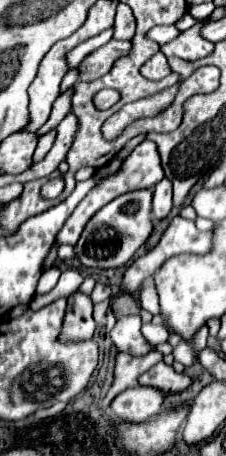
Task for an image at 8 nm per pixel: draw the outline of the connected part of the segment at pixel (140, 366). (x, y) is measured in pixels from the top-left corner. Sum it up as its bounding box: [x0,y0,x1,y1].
[102,352,162,410]

